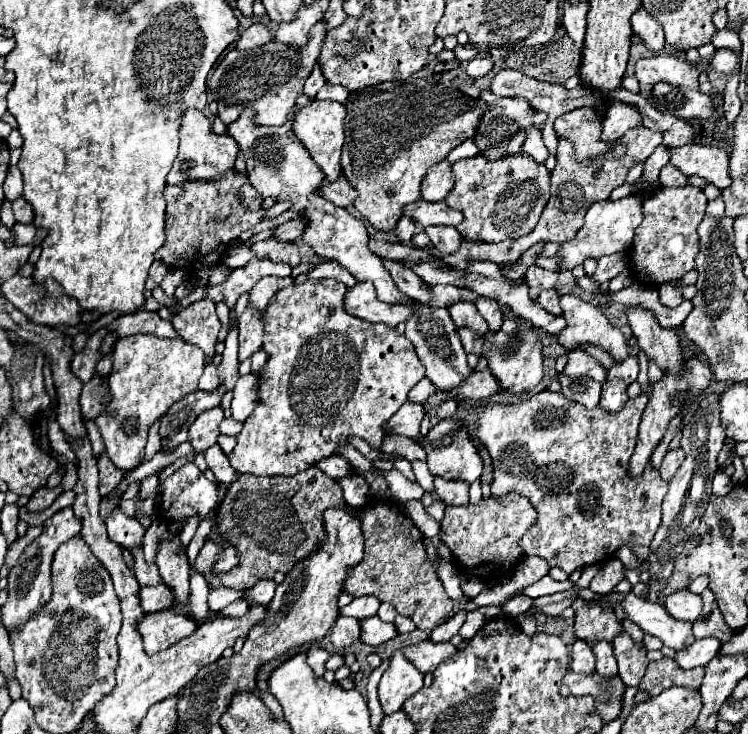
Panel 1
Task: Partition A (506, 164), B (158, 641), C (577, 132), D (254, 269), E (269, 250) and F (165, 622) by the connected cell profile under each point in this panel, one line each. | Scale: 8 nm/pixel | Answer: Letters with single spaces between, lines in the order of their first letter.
A
B F
C
D
E

